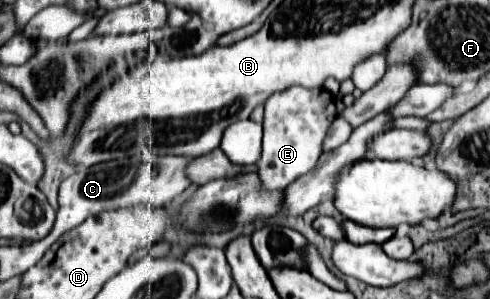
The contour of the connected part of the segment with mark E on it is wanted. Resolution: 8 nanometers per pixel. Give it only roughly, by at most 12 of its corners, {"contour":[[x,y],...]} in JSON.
{"contour":[[289,87],[265,103],[265,189],[309,173],[337,117],[327,89]]}

